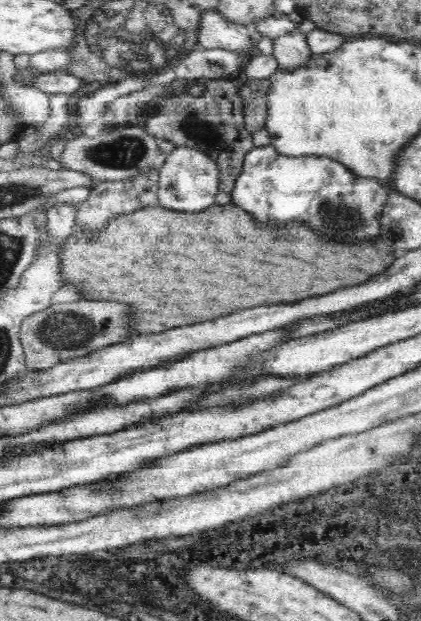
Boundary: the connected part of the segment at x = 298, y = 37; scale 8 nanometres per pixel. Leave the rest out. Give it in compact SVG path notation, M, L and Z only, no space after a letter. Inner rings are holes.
M295 28L291 33L273 39L273 55L277 58L280 71L291 71L307 63L312 53L305 35L301 29Z

